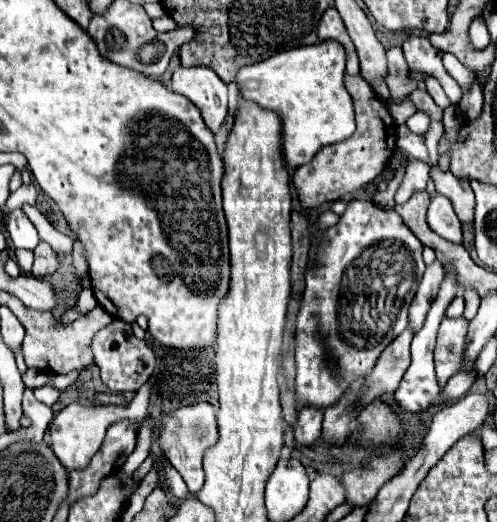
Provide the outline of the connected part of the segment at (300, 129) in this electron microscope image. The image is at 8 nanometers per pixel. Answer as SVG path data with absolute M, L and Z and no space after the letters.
M334 40L314 46L300 46L288 52L278 52L268 60L244 66L236 74L236 84L244 100L256 102L264 110L272 110L282 122L282 158L288 168L308 164L318 148L346 140L352 136L354 106L344 88L344 48Z

